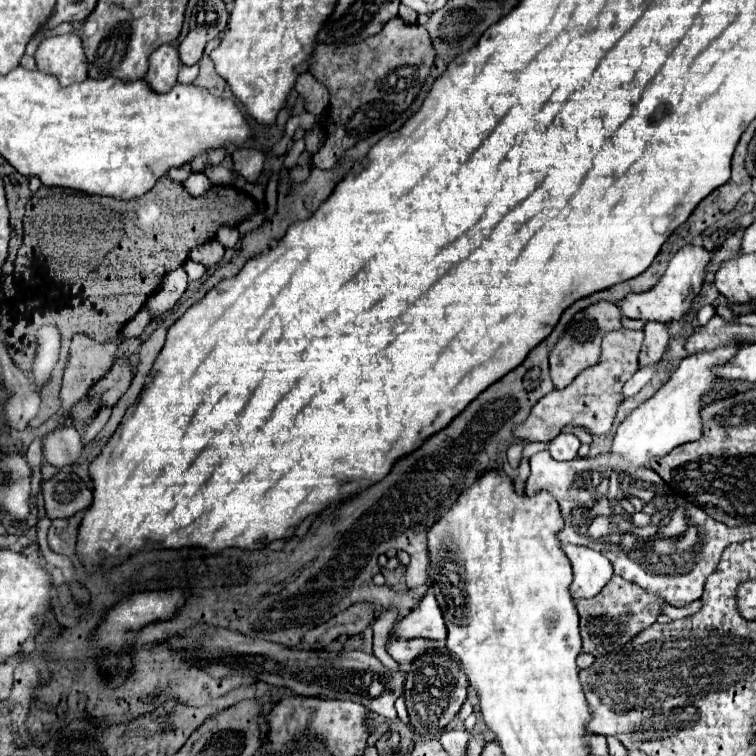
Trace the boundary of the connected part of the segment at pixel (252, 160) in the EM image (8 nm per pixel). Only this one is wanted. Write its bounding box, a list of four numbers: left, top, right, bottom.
[230,148,264,182]

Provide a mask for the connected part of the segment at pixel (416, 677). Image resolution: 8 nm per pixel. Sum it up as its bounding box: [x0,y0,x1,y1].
[404,650,468,736]

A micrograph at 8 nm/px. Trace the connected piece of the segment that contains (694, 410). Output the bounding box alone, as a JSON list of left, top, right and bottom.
[612,340,744,466]

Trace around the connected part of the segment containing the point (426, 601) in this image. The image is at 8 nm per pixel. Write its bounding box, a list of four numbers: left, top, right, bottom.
[392,592,446,642]

